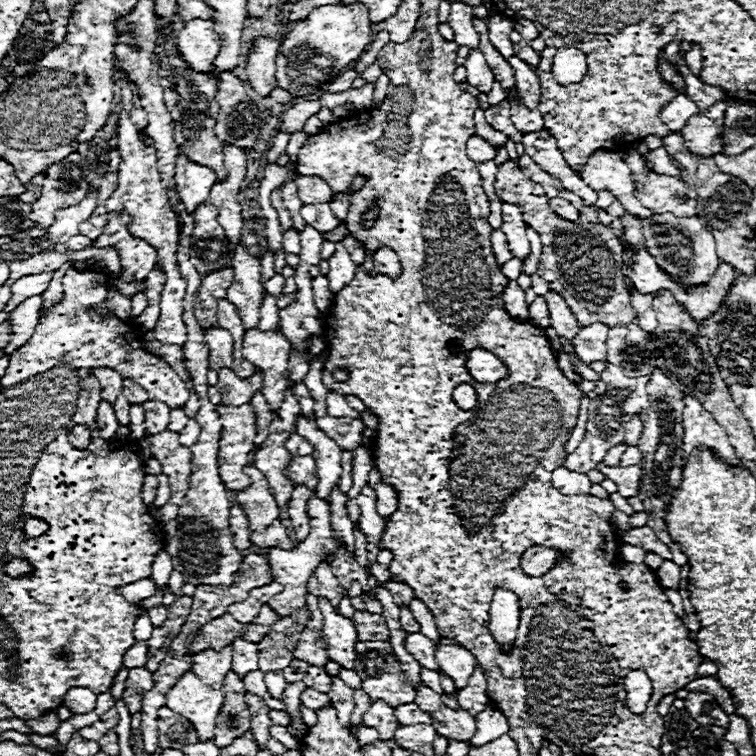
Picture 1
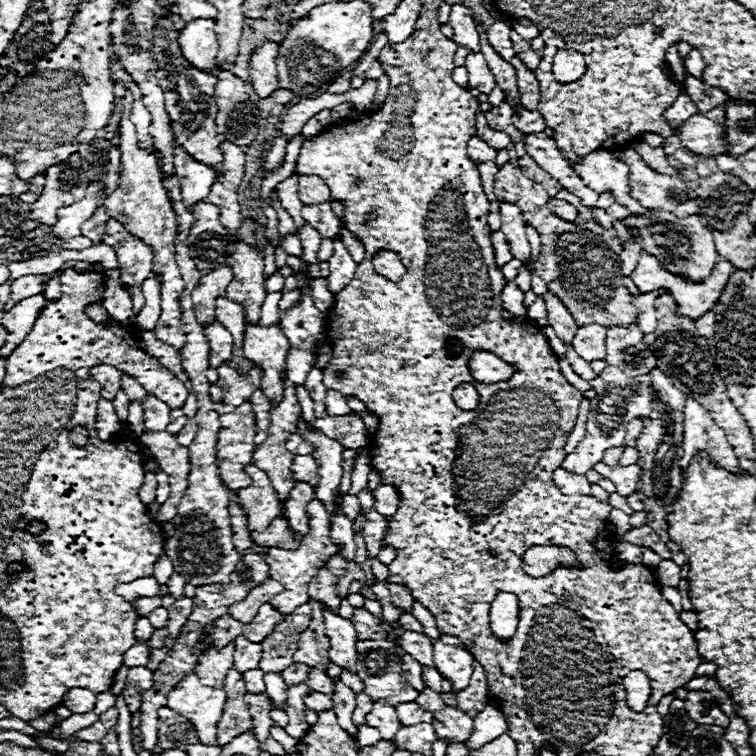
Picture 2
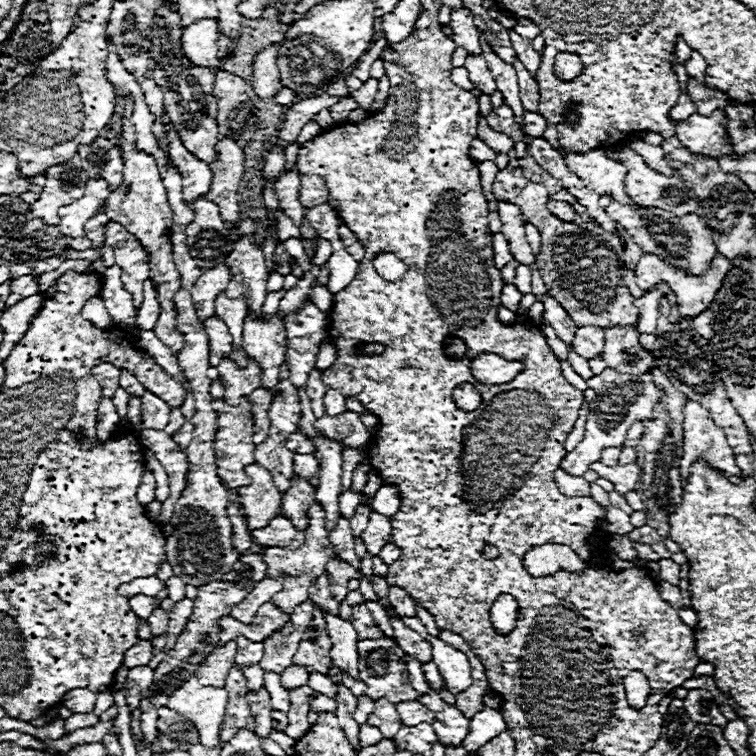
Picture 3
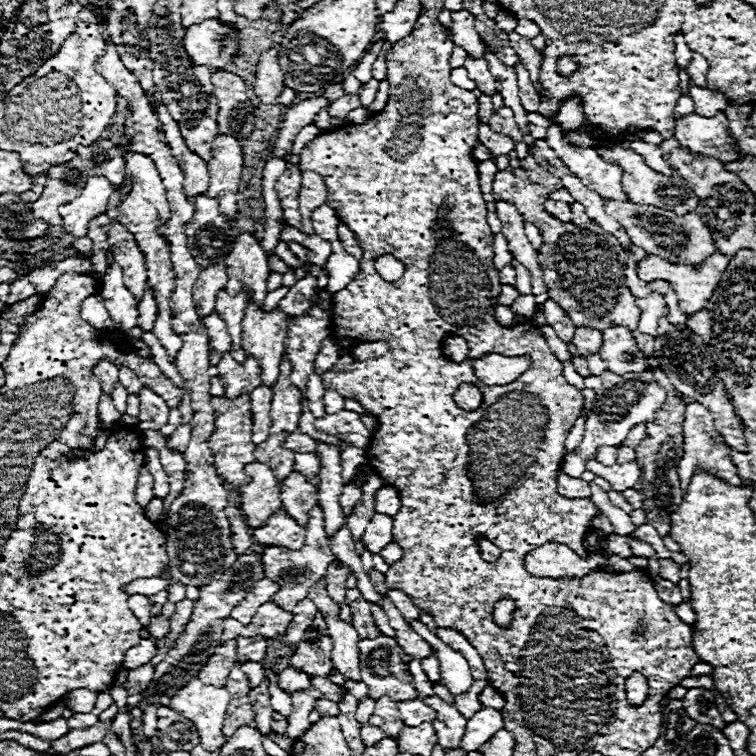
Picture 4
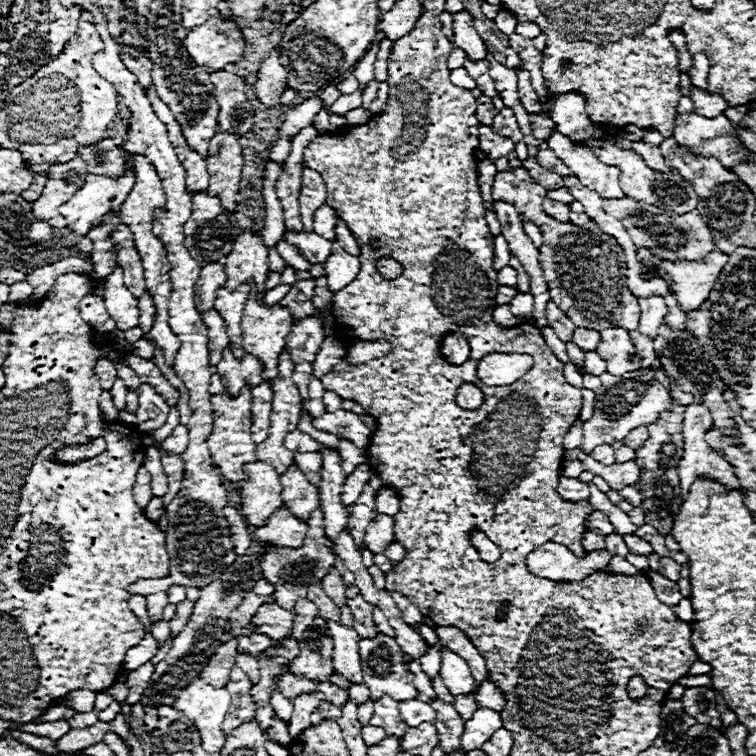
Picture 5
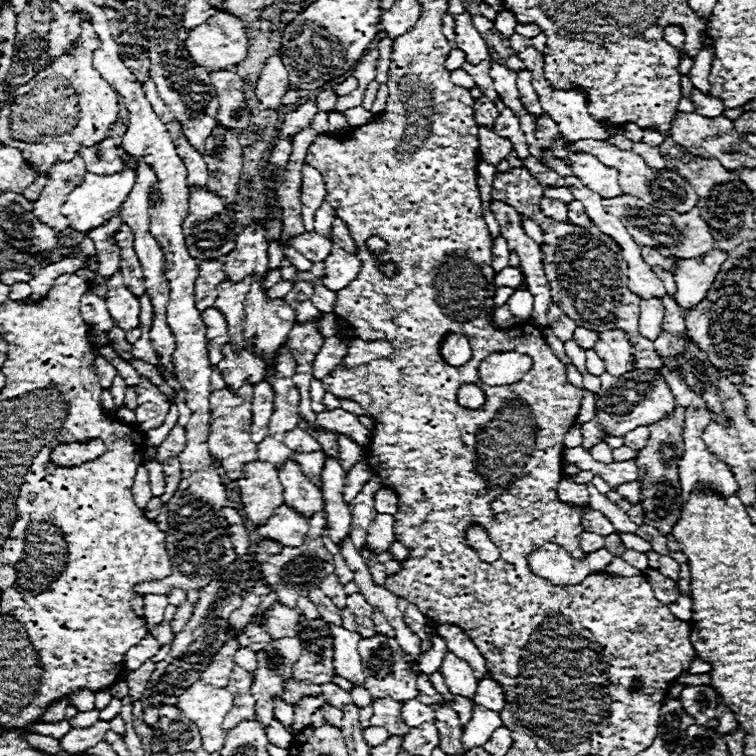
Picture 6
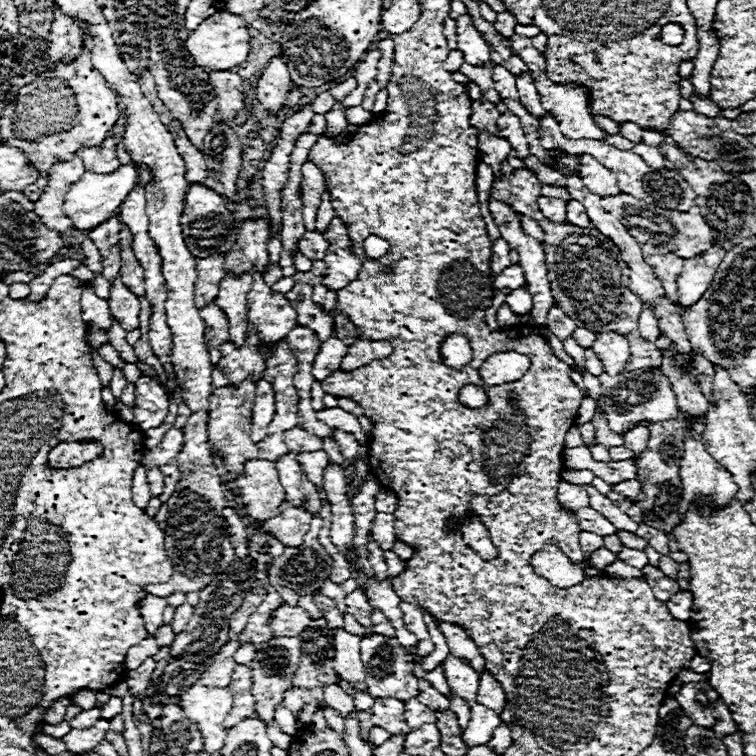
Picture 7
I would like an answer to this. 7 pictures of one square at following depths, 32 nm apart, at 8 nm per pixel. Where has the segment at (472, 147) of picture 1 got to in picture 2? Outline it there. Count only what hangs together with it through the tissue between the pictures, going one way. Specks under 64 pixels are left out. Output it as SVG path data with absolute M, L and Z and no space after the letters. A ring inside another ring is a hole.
M474 136L470 142L468 142L468 156L474 160L474 162L486 162L486 160L494 160L496 158L496 150L490 148L484 140L480 140L478 136Z

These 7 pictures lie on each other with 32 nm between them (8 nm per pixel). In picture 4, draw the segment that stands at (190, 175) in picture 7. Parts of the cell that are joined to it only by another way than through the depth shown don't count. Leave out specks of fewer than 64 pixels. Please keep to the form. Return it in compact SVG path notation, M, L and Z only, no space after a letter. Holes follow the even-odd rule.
M174 120L170 124L164 124L164 130L166 130L168 142L172 146L172 152L176 154L176 158L180 162L180 168L184 168L186 194L192 198L192 196L196 196L196 192L206 192L208 184L210 184L208 182L210 174L208 174L206 162L200 156L196 156L192 150L188 150L188 146L178 130L178 124Z

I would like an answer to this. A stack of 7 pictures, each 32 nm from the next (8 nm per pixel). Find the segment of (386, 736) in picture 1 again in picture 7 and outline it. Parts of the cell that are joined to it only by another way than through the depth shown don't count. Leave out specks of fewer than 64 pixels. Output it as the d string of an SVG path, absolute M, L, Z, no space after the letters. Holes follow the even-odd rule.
M390 696L380 698L374 702L374 708L372 708L372 724L388 730L390 734L396 734L396 732L408 734L410 726L406 724L404 708L406 704L400 700L394 700Z

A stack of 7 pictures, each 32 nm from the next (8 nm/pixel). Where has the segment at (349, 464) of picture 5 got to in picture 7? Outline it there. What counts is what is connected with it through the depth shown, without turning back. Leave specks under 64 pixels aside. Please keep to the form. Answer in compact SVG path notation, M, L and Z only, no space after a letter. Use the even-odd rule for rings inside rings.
M334 430L334 438L336 438L338 446L340 446L342 456L346 458L346 464L344 464L344 466L348 466L348 464L354 460L354 456L356 456L360 444L358 444L358 440L356 440L354 434L344 432L344 430Z

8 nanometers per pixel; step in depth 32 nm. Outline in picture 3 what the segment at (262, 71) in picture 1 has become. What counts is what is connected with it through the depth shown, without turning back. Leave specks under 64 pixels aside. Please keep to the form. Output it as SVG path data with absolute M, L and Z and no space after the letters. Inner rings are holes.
M268 46L264 48L254 62L254 92L258 94L260 100L272 102L274 96L284 88L280 82L280 70L276 64L278 58L278 48Z

